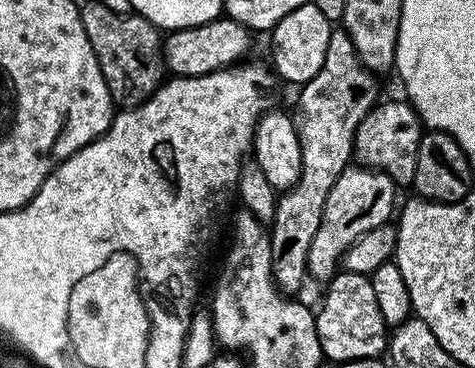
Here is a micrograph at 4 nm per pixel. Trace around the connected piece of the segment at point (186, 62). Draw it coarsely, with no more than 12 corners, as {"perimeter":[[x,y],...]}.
{"perimeter":[[219,16],[172,30],[171,75],[195,78],[241,63],[251,31]]}

